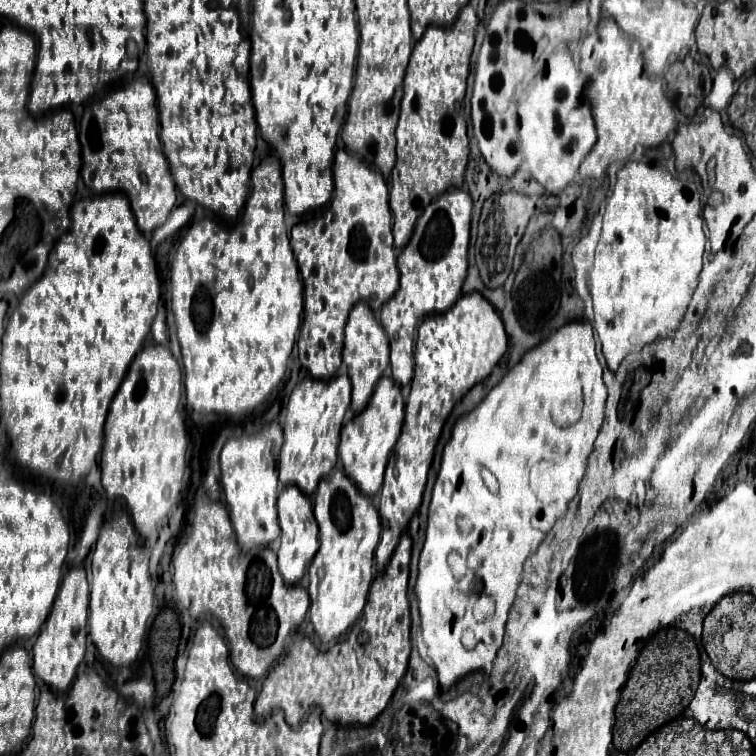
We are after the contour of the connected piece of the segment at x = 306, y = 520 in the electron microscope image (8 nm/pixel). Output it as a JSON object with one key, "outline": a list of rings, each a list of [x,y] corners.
{"outline":[[[289,484],[281,490],[277,498],[277,510],[279,510],[279,526],[281,526],[281,536],[279,536],[279,546],[277,546],[279,570],[287,584],[297,584],[305,576],[305,570],[319,546],[319,540],[317,540],[319,530],[313,518],[313,504],[297,486]]]}

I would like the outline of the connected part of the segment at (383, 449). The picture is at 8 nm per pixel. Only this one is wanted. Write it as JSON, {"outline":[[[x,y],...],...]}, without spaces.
{"outline":[[[383,376],[377,382],[367,408],[363,408],[363,412],[355,414],[341,428],[339,458],[343,462],[345,472],[349,474],[349,478],[353,478],[353,482],[357,484],[357,488],[361,490],[361,494],[375,496],[377,490],[381,488],[381,484],[383,484],[383,472],[385,472],[389,454],[391,454],[391,450],[393,450],[399,434],[401,434],[403,416],[405,416],[403,390],[401,390],[399,382],[395,382],[389,376]]]}

